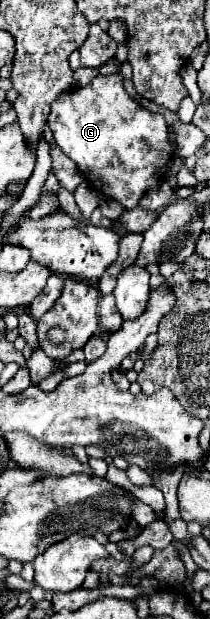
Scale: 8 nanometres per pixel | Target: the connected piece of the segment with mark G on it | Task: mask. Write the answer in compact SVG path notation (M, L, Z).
M121 73L97 75L87 87L75 87L65 95L61 95L51 105L51 115L47 123L49 129L53 131L59 149L77 163L79 171L95 185L95 189L101 191L103 195L113 197L125 209L135 209L141 197L163 181L165 175L163 165L169 165L173 155L165 117L161 113L153 113L145 109L139 101L131 99L123 87Z

